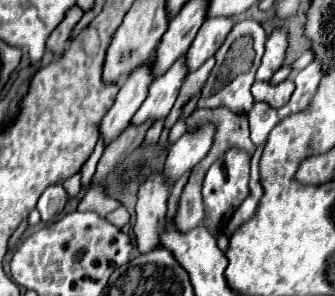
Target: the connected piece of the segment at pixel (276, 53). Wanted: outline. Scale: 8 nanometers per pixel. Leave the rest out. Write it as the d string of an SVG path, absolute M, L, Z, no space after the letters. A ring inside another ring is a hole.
M275 28L267 38L265 54L263 54L263 60L261 60L261 66L257 70L255 80L269 82L271 76L283 66L287 48L289 48L289 32L285 28Z

